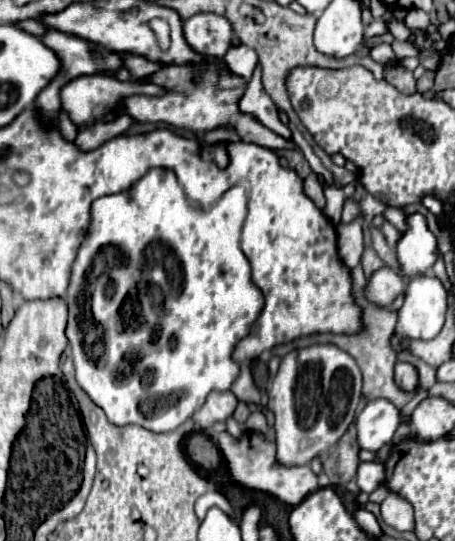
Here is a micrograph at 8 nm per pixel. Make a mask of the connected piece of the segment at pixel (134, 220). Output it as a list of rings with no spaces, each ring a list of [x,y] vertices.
[[[164,167],[150,169],[142,179],[138,179],[128,191],[98,197],[90,207],[90,229],[82,245],[78,247],[72,271],[70,271],[70,285],[66,291],[64,301],[68,303],[68,325],[66,337],[72,345],[72,359],[76,369],[78,385],[88,393],[88,397],[106,413],[108,421],[114,425],[140,425],[154,433],[164,433],[176,429],[188,417],[198,411],[210,391],[228,391],[240,373],[240,363],[232,359],[234,347],[240,339],[246,337],[250,325],[256,321],[258,313],[262,311],[264,297],[258,287],[252,285],[250,279],[250,263],[240,249],[240,233],[248,213],[248,195],[242,185],[230,187],[220,201],[216,201],[208,209],[200,209],[190,205],[182,185],[178,183],[174,171]]]

